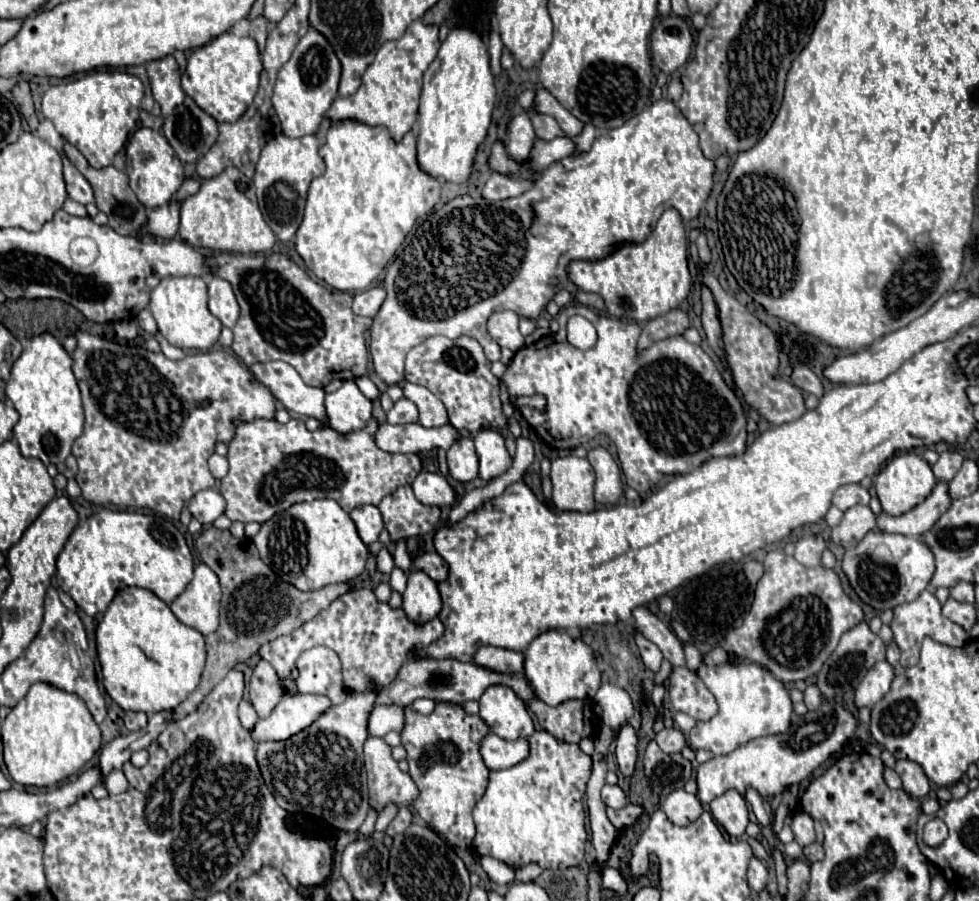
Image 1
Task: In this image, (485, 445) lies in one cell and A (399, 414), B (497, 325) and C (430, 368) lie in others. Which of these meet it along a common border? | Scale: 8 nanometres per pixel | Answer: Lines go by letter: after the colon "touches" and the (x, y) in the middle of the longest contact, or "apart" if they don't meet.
A: apart
B: apart
C: touches (485, 427)

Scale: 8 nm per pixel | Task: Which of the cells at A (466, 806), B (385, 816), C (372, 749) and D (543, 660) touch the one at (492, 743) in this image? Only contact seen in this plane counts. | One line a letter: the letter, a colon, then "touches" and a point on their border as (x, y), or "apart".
A: touches (481, 752)
B: apart
C: apart
D: apart

